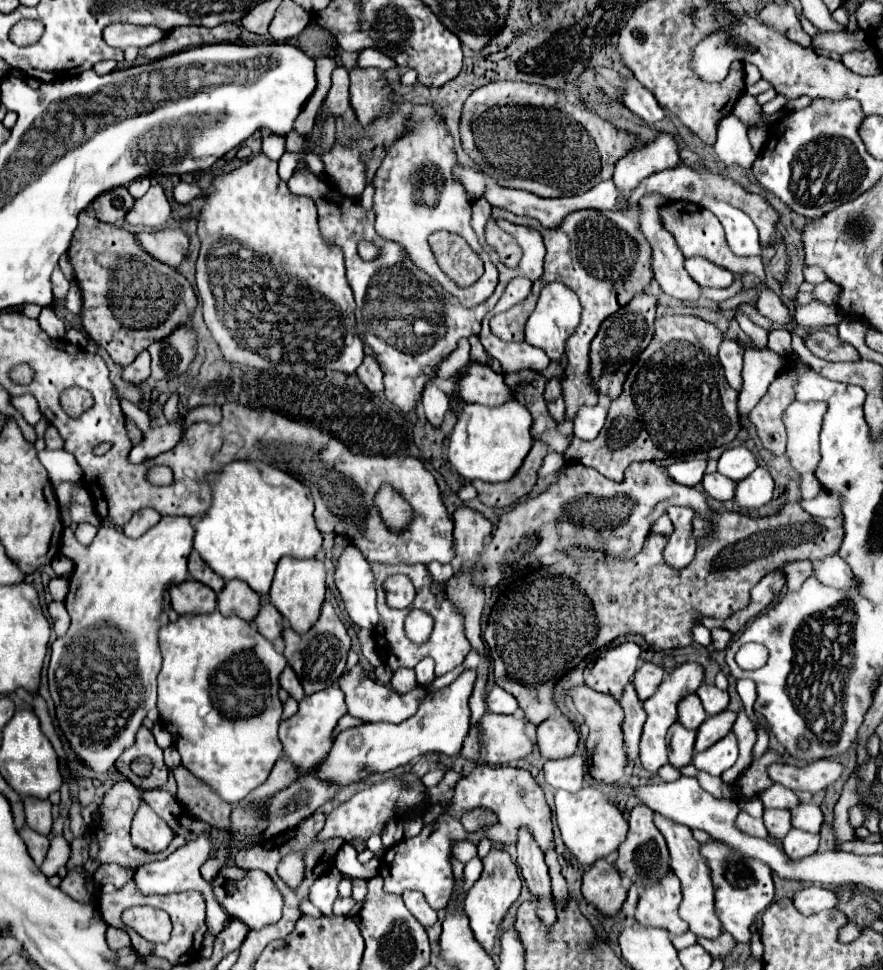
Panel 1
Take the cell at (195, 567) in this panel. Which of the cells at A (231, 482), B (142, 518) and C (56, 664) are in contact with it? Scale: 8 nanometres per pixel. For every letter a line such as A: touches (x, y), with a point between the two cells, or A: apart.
A: touches (209, 565)
B: apart
C: touches (187, 564)

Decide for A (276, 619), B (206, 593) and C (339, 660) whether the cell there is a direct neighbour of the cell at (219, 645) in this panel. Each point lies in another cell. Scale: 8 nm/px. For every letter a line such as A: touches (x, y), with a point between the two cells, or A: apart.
A: touches (261, 634)
B: touches (198, 612)
C: touches (284, 657)

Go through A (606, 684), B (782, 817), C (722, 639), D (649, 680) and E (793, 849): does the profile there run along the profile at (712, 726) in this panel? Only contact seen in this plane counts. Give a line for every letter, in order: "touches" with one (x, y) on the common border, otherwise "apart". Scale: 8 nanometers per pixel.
A: apart
B: apart
C: apart
D: apart
E: apart

